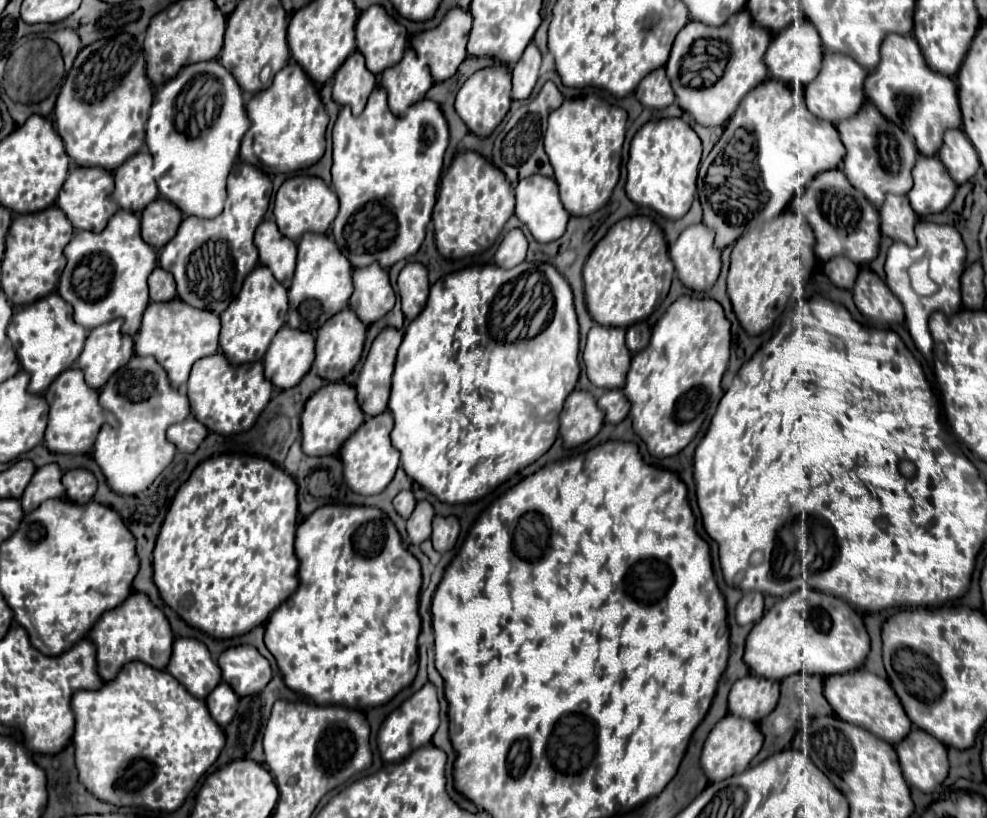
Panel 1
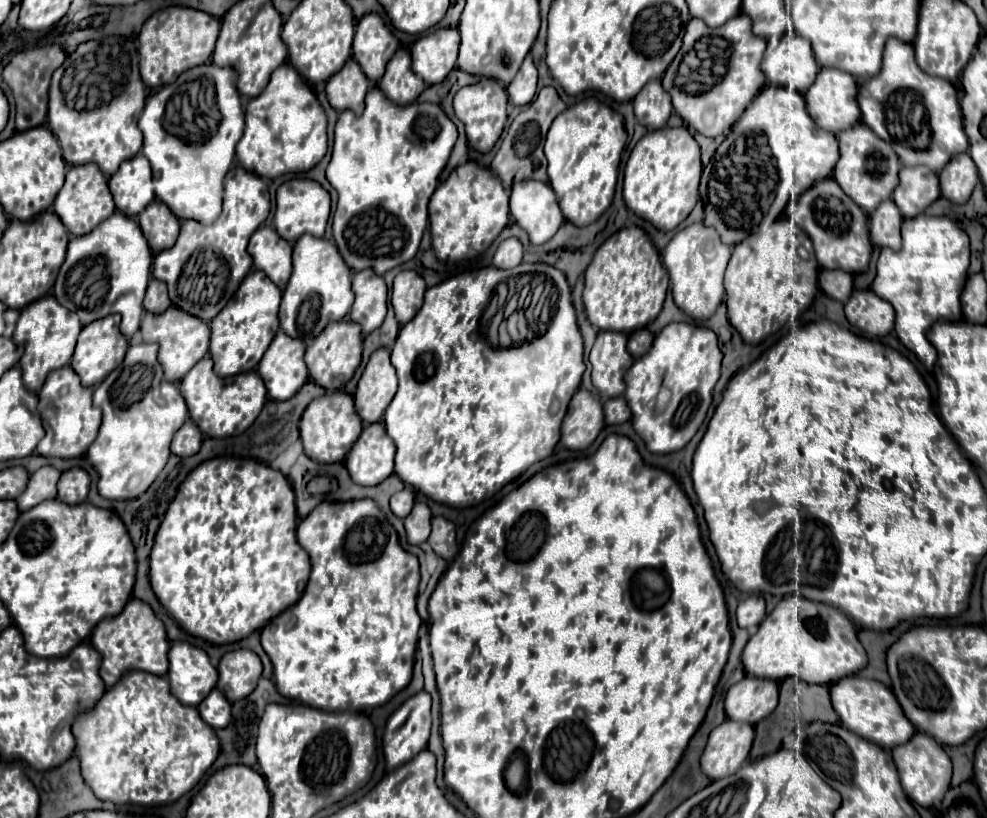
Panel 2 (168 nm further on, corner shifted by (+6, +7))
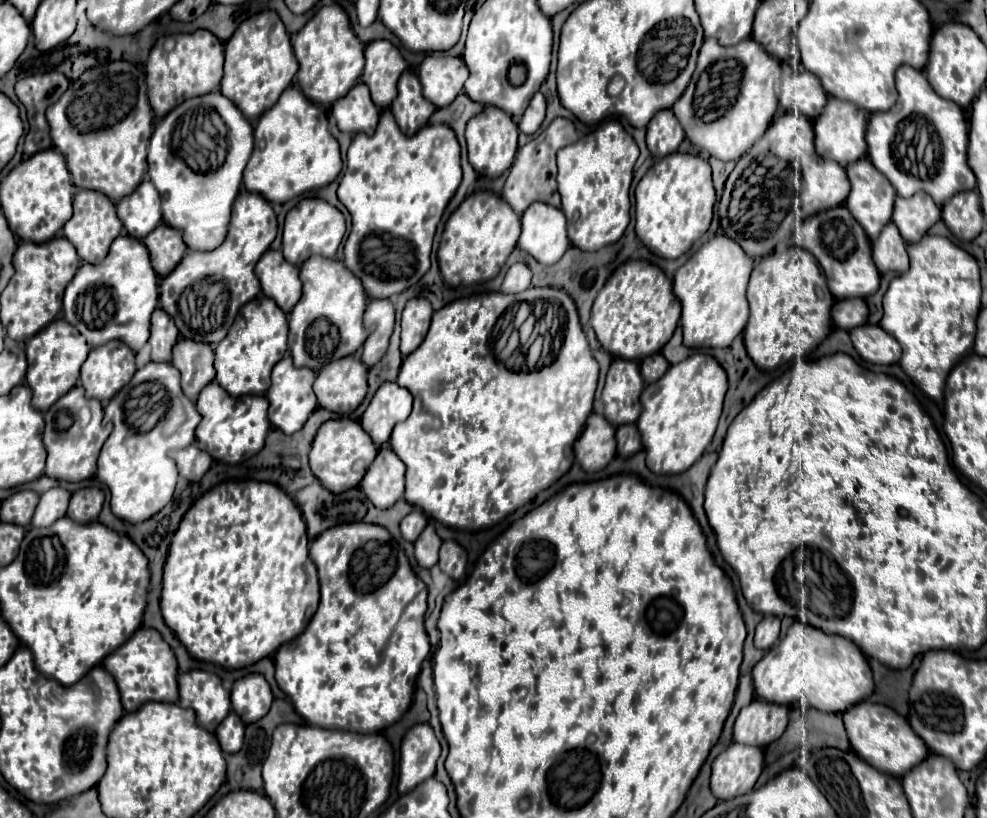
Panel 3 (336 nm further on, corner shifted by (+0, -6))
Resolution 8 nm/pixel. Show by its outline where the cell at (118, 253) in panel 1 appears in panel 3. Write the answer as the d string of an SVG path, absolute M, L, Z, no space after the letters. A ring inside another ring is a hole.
M118 236L110 244L110 256L102 264L82 264L66 286L62 300L64 320L74 324L90 346L106 344L114 338L124 340L138 352L150 338L150 314L158 306L158 274L150 268L150 254L140 240Z

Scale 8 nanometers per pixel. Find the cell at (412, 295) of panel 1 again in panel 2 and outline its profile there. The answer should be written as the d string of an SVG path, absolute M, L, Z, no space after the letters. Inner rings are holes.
M402 271L396 275L392 291L392 307L396 313L396 321L400 325L406 325L416 317L424 301L424 291L426 281L418 273Z

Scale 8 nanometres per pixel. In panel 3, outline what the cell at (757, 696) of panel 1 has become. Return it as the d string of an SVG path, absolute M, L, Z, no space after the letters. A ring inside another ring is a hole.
M752 700L740 710L734 722L734 740L750 746L766 746L778 740L788 724L788 706Z

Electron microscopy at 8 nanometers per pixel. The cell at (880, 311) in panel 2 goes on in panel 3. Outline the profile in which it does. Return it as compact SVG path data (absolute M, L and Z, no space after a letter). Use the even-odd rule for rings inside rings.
M862 324L852 328L850 338L858 354L872 364L892 364L902 356L900 344L878 324Z

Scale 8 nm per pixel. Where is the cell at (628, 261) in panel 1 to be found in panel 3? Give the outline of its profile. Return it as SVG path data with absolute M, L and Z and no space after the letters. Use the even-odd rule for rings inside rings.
M630 258L620 264L598 292L592 306L592 328L606 352L616 358L642 360L656 354L670 340L680 320L680 302L672 292L672 280L642 258Z

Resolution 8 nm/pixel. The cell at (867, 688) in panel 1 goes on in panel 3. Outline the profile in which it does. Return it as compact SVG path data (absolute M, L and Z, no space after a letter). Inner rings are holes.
M864 700L862 704L854 704L854 708L848 708L842 714L842 718L844 718L844 726L852 750L880 772L900 778L928 756L926 744L910 728L906 718L884 704L872 704Z

